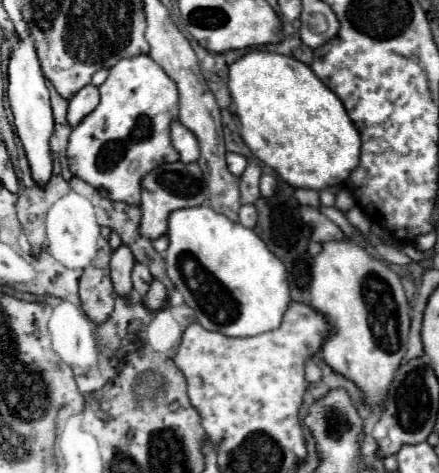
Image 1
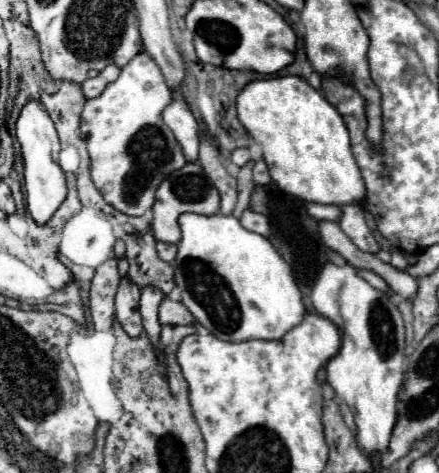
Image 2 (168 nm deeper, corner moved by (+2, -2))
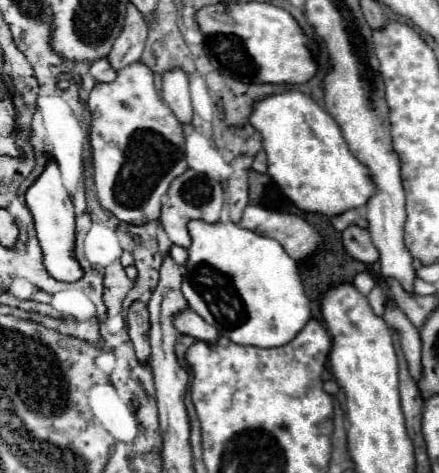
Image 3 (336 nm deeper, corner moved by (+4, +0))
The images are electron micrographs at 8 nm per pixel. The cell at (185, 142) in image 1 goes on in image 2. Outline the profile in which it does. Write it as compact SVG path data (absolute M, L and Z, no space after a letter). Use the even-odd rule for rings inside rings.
M183 98L173 100L165 110L163 110L163 122L173 130L177 142L183 148L183 156L187 162L197 160L199 152L199 124L189 110L187 102Z

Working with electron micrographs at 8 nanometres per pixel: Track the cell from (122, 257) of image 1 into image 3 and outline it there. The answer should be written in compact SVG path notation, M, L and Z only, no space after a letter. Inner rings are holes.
M133 302L129 310L129 336L135 344L135 352L141 364L149 362L149 312L141 302Z

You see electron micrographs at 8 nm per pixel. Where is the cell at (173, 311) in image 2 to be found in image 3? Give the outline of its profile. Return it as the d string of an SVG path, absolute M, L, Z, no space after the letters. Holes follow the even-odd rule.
M189 308L175 316L175 328L179 330L179 334L193 336L195 340L203 340L203 342L207 342L211 346L217 344L217 340L221 336L215 326L209 326L197 312L193 312Z

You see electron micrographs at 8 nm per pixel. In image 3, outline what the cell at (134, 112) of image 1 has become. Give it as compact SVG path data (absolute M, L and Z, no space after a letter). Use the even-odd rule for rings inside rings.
M133 62L119 70L115 82L95 84L87 104L93 114L91 148L93 148L93 168L95 168L93 178L95 178L95 192L99 204L125 224L141 226L151 220L159 220L161 198L165 196L173 178L181 176L187 170L187 162L183 152L185 136L181 124L177 122L169 106L165 106L165 102L159 98L153 84L153 72L145 64Z

